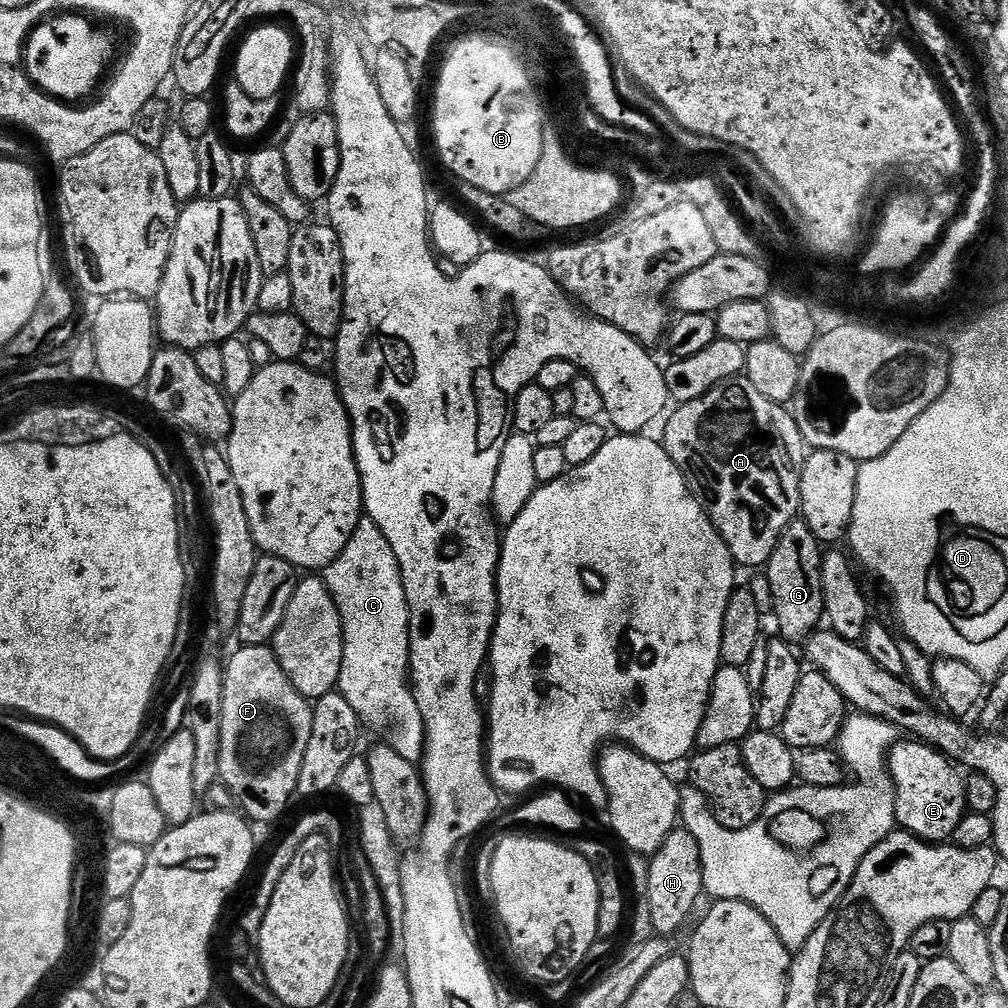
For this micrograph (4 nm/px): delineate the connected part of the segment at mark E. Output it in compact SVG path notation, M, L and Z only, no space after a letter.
M900 738L888 752L888 773L892 775L892 785L896 791L896 823L903 831L927 840L930 844L943 844L951 841L958 822L968 812L965 777L956 773L957 765L943 752L936 751L931 744L925 744L915 738Z

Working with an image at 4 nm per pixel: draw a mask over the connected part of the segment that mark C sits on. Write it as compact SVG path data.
M360 519L350 542L346 542L346 550L323 569L322 579L338 606L344 631L338 690L354 706L361 725L377 732L383 743L393 745L394 735L406 735L408 724L417 721L418 713L408 666L410 610L398 558L394 558L386 534L373 520Z

